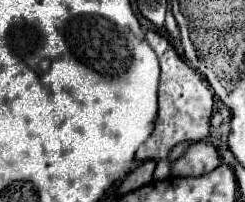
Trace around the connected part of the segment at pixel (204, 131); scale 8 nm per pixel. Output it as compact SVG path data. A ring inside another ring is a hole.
M149 29L145 33L147 43L153 47L153 51L159 57L161 65L161 81L159 81L159 113L157 123L151 133L151 137L139 147L135 153L137 161L163 161L167 159L171 147L175 147L181 141L201 141L209 135L209 119L213 113L213 91L207 85L207 81L201 79L201 75L189 67L183 57L175 51L171 41L161 35L155 29Z

